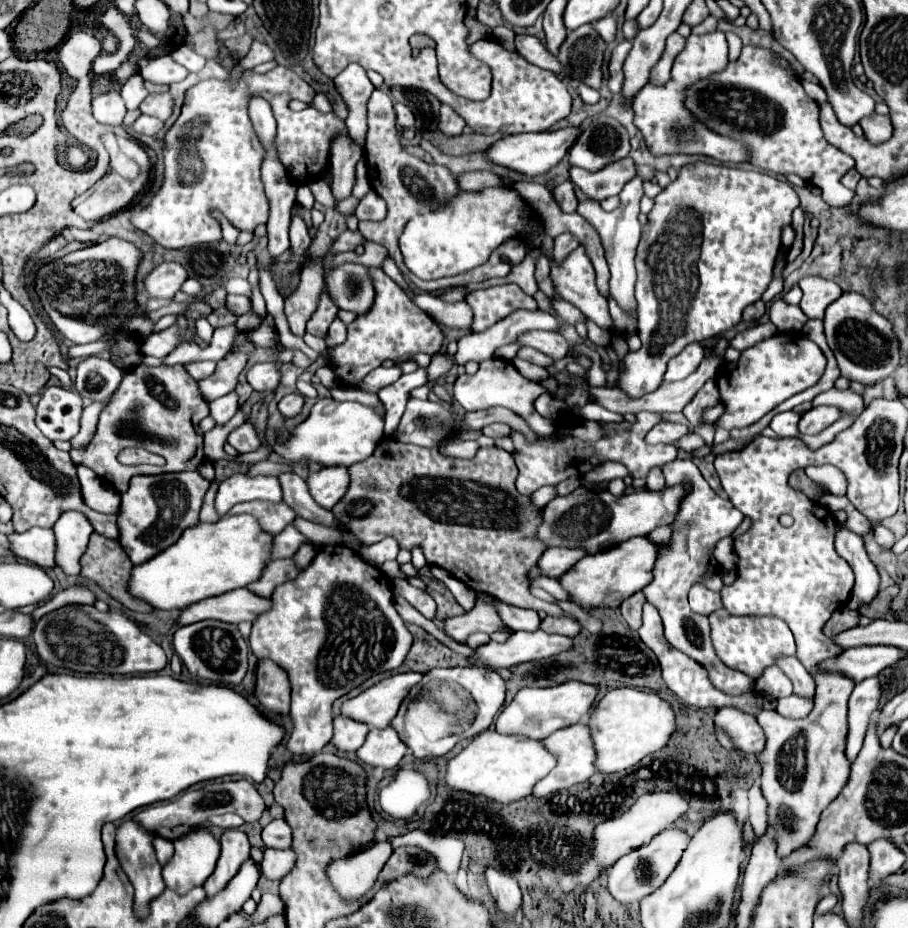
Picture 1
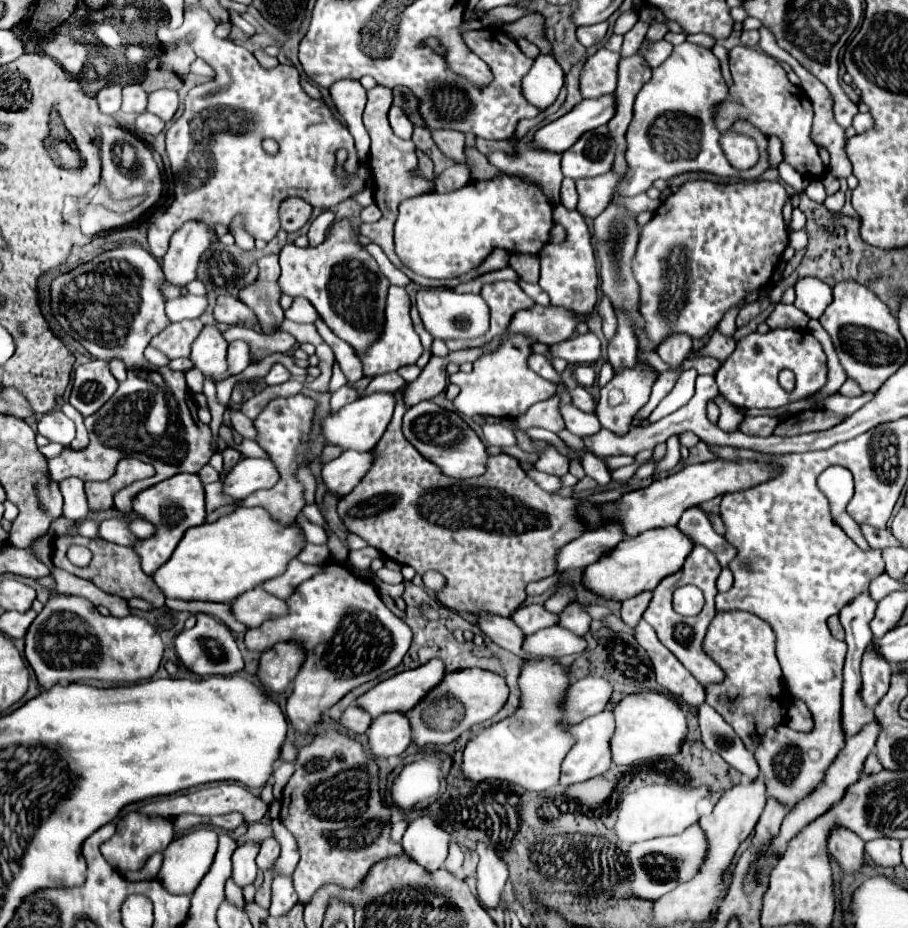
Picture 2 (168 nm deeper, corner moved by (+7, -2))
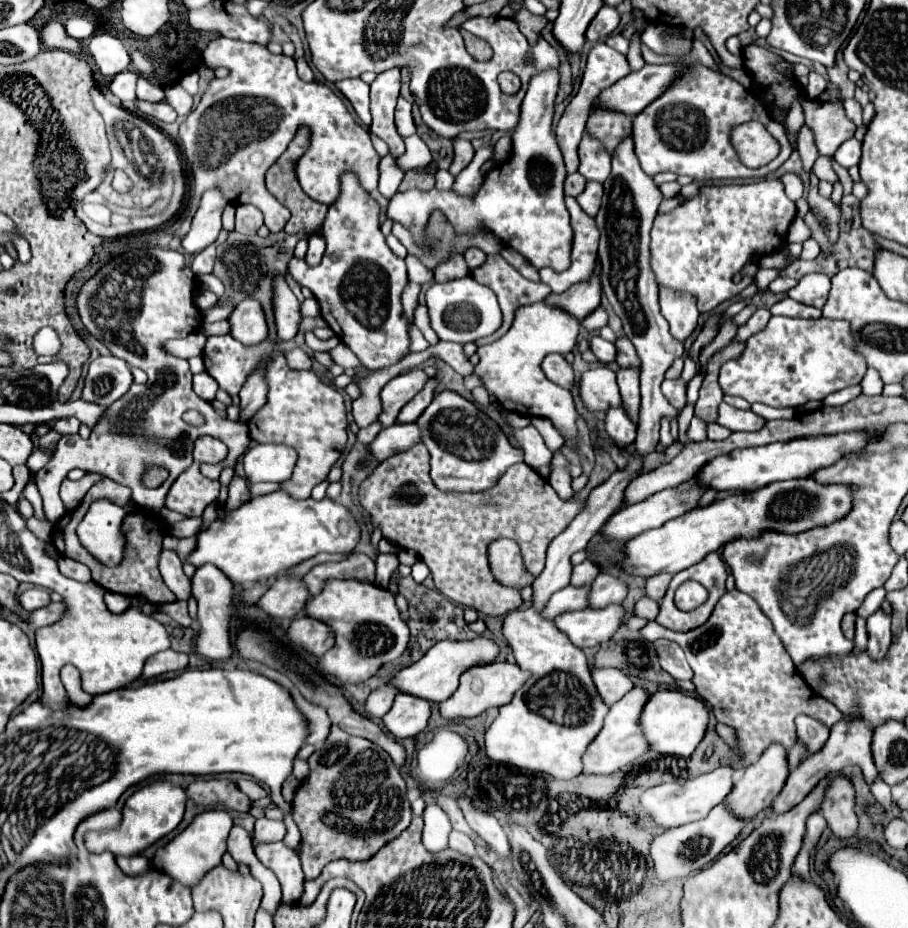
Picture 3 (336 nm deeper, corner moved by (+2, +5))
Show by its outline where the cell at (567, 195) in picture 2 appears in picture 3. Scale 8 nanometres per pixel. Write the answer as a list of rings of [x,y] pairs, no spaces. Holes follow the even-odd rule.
[[[572,173],[572,175],[568,175],[568,177],[566,177],[566,183],[564,183],[564,187],[566,187],[566,195],[572,195],[572,197],[580,195],[580,193],[584,191],[584,185],[586,185],[586,179],[584,179],[580,173]]]

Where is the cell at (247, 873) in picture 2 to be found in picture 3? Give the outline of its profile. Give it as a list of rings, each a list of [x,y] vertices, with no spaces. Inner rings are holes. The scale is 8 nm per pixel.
[[[258,819],[256,829],[254,829],[254,841],[282,841],[286,835],[286,825],[284,821],[274,821],[274,819]]]

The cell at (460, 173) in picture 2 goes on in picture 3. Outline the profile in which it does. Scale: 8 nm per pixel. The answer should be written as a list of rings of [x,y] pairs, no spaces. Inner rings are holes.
[[[438,169],[434,179],[436,179],[436,185],[434,185],[434,187],[440,189],[440,191],[442,191],[442,189],[450,189],[452,183],[454,183],[454,177],[452,177],[448,171],[444,171],[444,169]]]

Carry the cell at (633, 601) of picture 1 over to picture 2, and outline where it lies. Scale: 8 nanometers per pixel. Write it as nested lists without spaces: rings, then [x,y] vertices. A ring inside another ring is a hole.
[[[643,592],[635,598],[629,598],[621,604],[621,620],[629,626],[629,628],[635,628],[637,622],[641,620],[643,616],[643,610],[647,608],[647,602],[651,600],[651,592]]]

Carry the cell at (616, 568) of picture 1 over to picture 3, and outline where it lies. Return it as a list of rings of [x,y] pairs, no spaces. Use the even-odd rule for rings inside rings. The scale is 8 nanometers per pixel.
[[[812,477],[778,481],[756,491],[728,495],[724,499],[716,499],[706,507],[696,507],[682,517],[664,523],[658,529],[648,529],[628,541],[624,569],[630,575],[640,575],[644,579],[658,573],[674,575],[696,565],[708,553],[718,551],[726,543],[740,537],[752,539],[766,531],[796,535],[812,527],[832,525],[852,511],[852,503],[854,497],[850,485],[824,485],[814,481]]]

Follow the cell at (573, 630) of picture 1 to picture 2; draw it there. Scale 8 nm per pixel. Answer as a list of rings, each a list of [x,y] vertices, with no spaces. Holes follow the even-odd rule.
[[[579,604],[575,606],[567,606],[563,612],[559,612],[559,626],[571,630],[577,636],[585,636],[589,630],[589,622],[591,618],[579,608]]]

